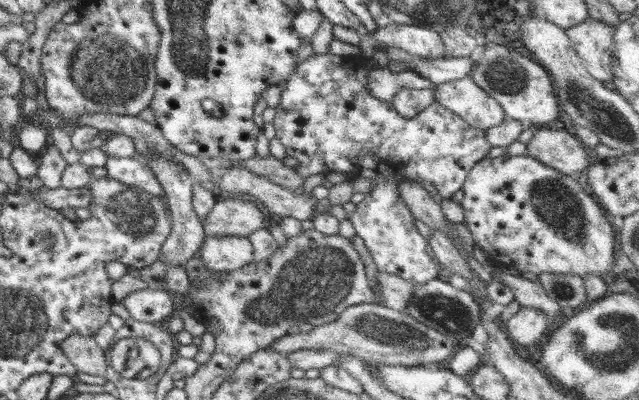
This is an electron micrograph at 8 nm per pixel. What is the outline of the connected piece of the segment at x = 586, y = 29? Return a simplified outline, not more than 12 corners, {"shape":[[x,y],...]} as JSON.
{"shape":[[591,17],[565,29],[585,70],[613,80],[613,26]]}

